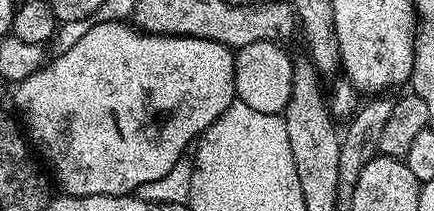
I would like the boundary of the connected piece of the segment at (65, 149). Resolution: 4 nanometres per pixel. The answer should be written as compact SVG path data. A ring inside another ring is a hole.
M127 21L95 23L74 48L19 82L16 106L31 145L37 151L44 150L43 161L52 165L51 177L65 195L131 195L142 184L166 176L176 161L185 157L184 149L232 106L237 97L235 58L233 47L214 40L154 34Z

